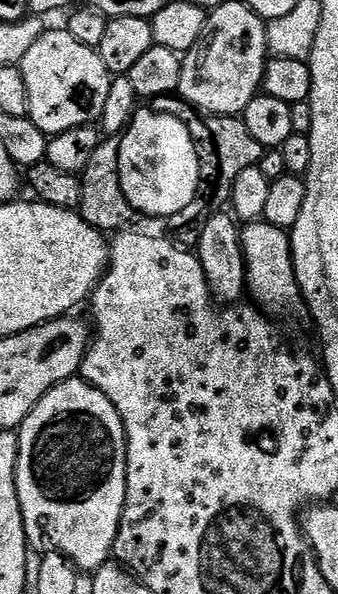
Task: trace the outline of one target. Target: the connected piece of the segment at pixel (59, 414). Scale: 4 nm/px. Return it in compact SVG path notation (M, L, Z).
M73 377L57 387L52 387L34 405L34 409L24 418L18 428L16 448L16 492L24 518L24 528L29 548L36 551L57 551L57 556L71 561L85 573L95 573L113 558L112 546L122 521L122 509L126 505L126 481L128 480L128 444L124 438L124 422L118 417L114 405L96 387L91 387L79 377Z

